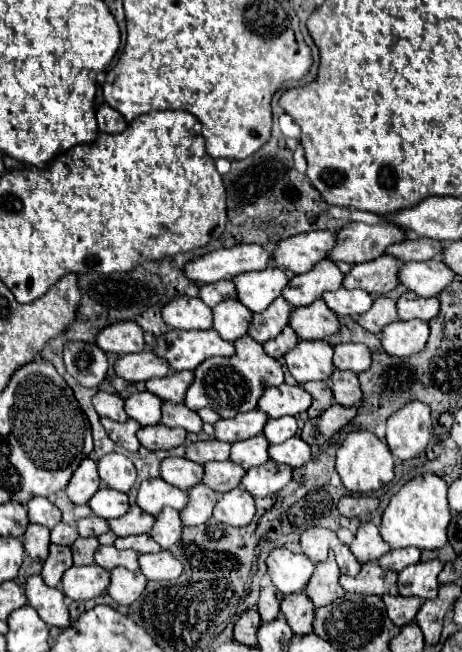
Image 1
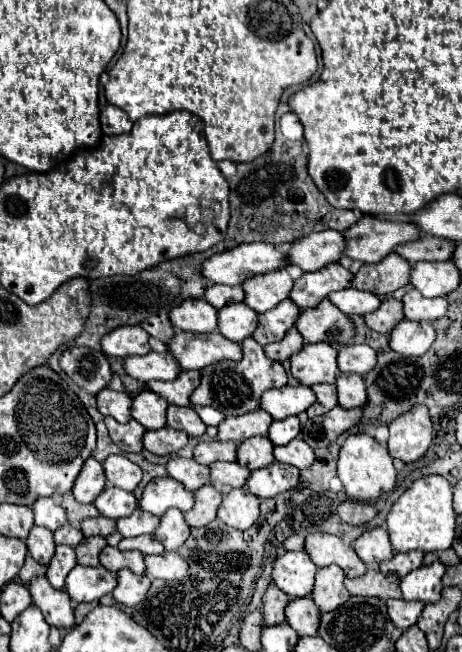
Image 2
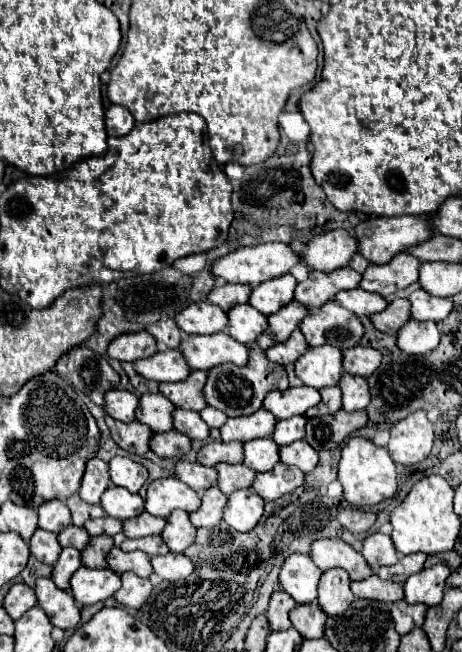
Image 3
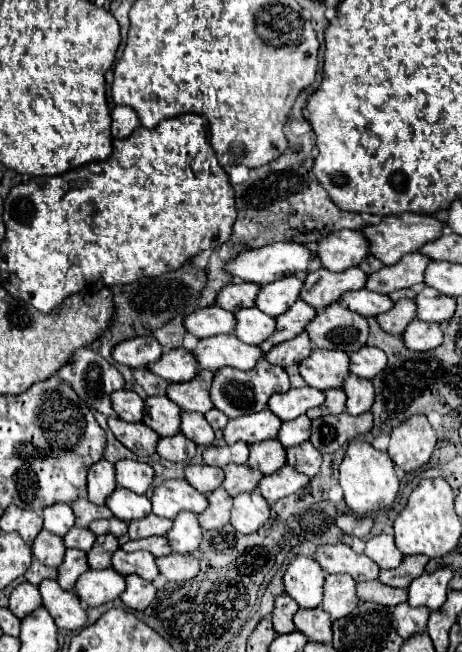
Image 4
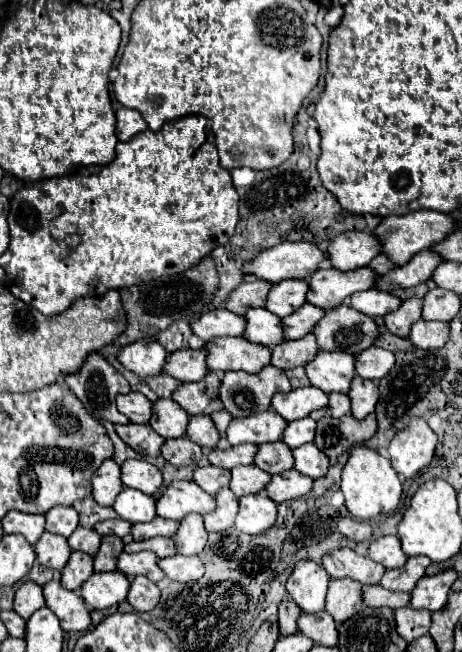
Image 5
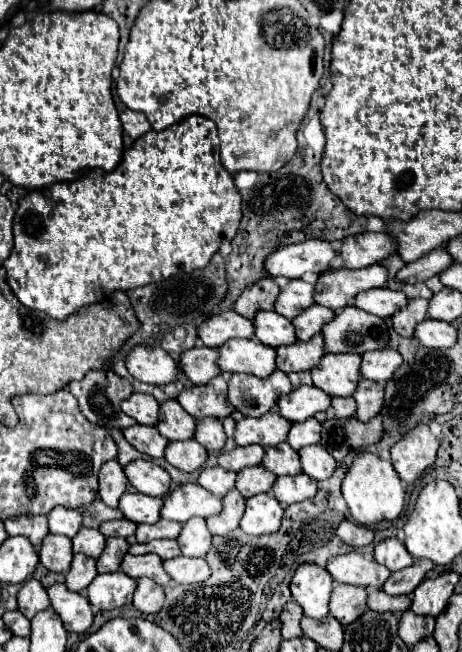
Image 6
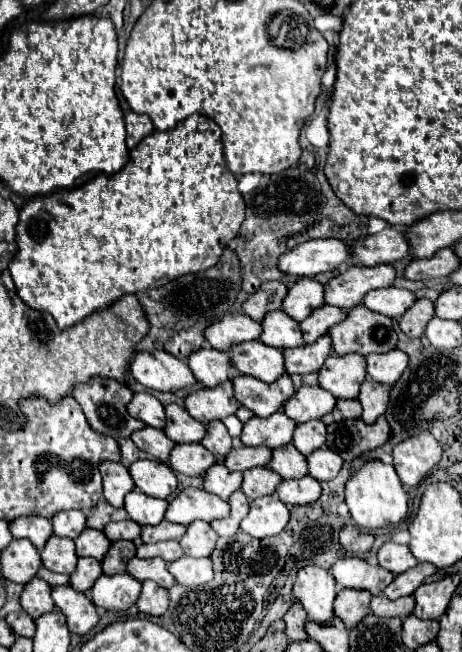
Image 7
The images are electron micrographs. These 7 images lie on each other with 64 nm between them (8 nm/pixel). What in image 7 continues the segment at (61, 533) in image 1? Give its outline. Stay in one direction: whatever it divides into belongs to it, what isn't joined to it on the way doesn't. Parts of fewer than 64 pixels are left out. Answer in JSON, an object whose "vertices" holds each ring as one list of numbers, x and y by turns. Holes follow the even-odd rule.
{"vertices":[[86,528,74,542,76,542,78,556,92,556,96,560,102,560,102,556,108,552,112,544,104,532,94,528]]}

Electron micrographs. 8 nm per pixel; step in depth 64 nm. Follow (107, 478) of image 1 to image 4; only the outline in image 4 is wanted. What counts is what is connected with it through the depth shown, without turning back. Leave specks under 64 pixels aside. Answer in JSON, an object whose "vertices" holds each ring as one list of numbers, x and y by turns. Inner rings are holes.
{"vertices":[[120,460,116,462,116,480,122,488,128,488,136,494,146,494,154,482,154,468,138,460]]}

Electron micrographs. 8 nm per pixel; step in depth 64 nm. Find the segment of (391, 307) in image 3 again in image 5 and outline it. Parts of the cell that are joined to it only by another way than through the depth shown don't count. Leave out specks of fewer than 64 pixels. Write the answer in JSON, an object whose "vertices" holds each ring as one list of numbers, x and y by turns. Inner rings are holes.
{"vertices":[[408,298,402,302,402,306,394,312,390,312,388,316,384,316,384,322,388,326,388,330,400,338,406,338,412,324,422,320,420,312,422,312,422,306,424,306,424,300,422,298]]}

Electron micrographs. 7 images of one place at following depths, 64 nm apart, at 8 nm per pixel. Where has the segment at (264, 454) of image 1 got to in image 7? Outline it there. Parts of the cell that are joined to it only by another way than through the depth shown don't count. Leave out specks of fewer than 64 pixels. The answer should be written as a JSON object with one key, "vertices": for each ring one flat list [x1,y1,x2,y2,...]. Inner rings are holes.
{"vertices":[[294,444,272,450,270,468,284,478,298,478,300,480,308,474,308,462,304,460,304,454,300,454,296,450]]}

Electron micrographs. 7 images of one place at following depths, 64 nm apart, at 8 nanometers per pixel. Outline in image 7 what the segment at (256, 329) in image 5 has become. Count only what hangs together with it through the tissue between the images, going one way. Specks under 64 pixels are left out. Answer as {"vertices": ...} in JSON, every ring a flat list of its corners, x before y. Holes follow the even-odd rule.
{"vertices":[[274,310,266,314,262,320,262,336,260,340,274,348,302,348,304,338,300,332,300,324,292,320,284,310]]}

